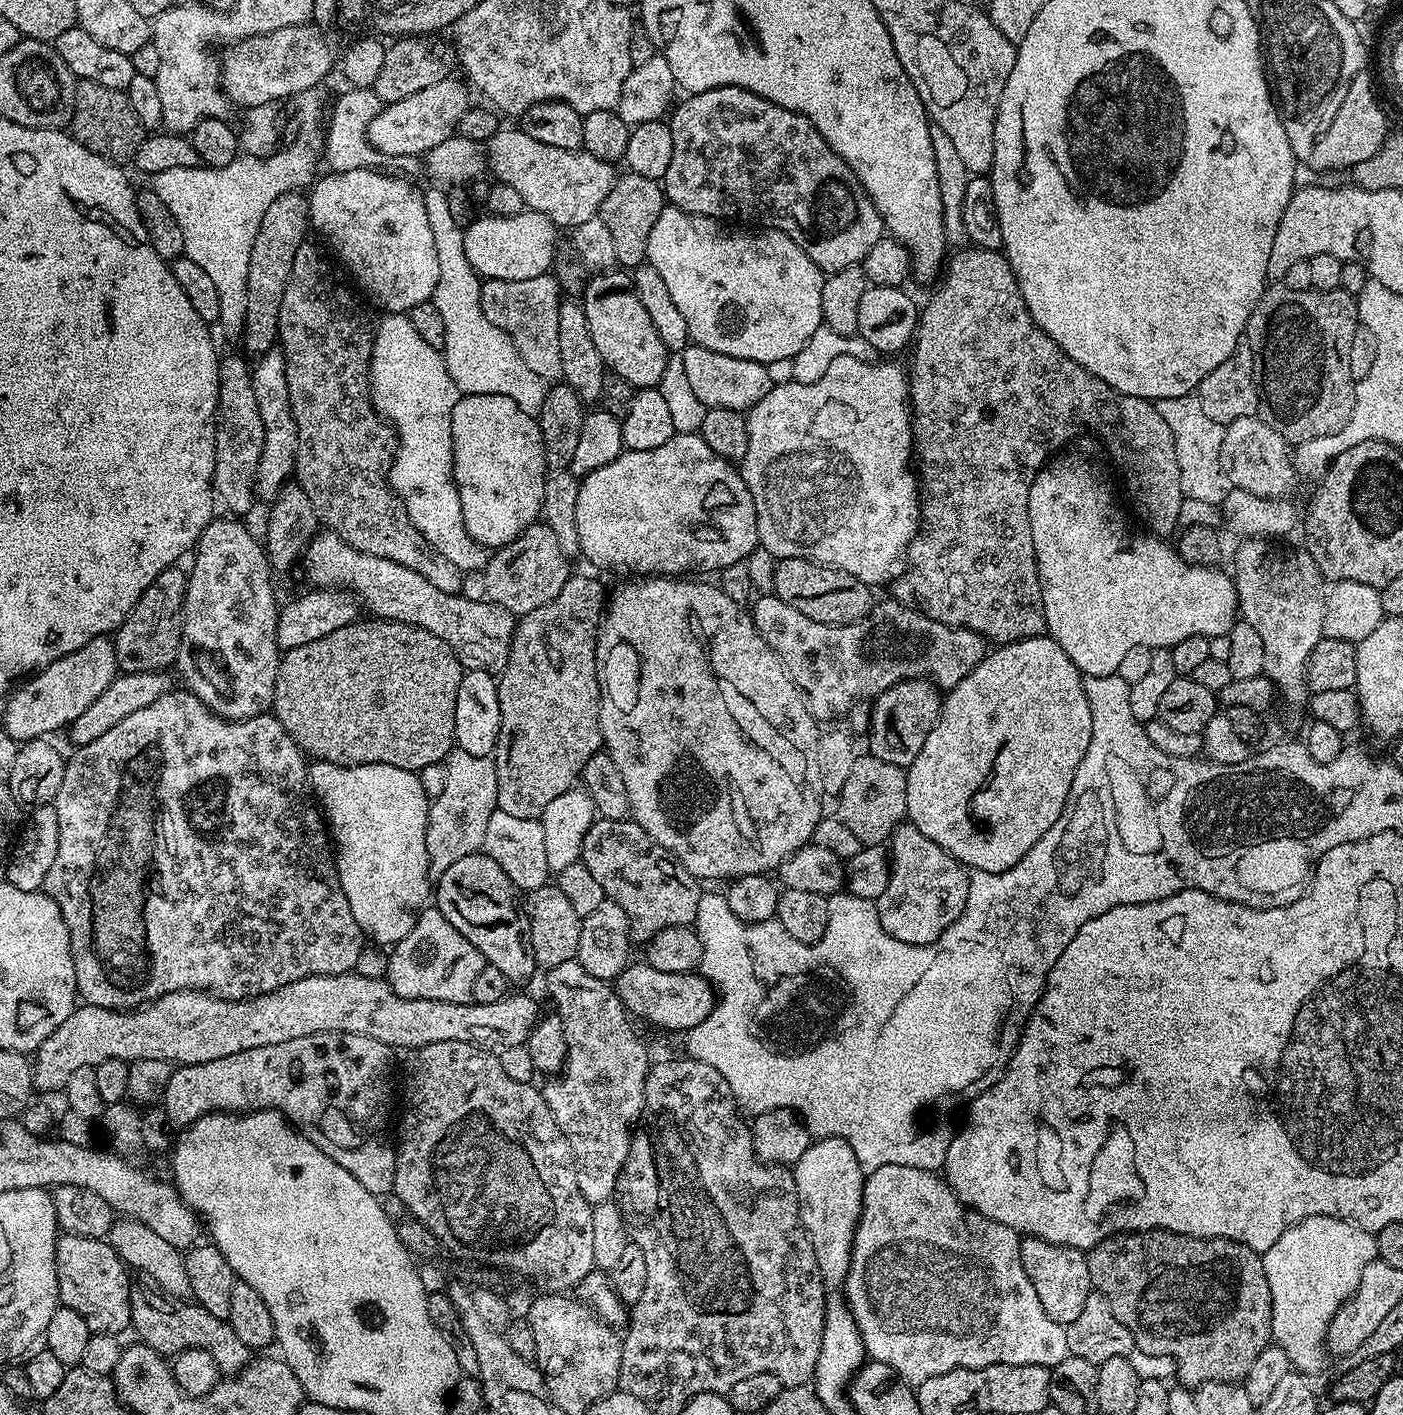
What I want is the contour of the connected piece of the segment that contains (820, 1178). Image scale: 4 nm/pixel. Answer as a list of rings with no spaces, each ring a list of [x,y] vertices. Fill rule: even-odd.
[[[825,1136],[813,1139],[806,1154],[802,1154],[792,1168],[792,1177],[798,1190],[802,1226],[810,1238],[810,1246],[814,1246],[814,1258],[818,1258],[818,1270],[824,1279],[825,1289],[843,1289],[860,1221],[866,1173],[858,1166],[858,1158],[854,1158],[854,1150],[850,1150],[845,1140]]]

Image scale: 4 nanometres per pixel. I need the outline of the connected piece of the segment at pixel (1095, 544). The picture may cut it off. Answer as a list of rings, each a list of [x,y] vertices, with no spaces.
[[[1072,452],[1069,456],[1060,456],[1057,455],[1055,459],[1051,462],[1044,465],[1043,468],[1040,469],[1040,473],[1036,475],[1034,478],[1034,482],[1030,486],[1030,502],[1028,503],[1028,517],[1030,518],[1030,534],[1034,538],[1034,554],[1036,555],[1036,569],[1038,570],[1038,574],[1040,575],[1040,589],[1042,590],[1042,606],[1044,607],[1044,613],[1046,614],[1046,622],[1048,623],[1046,632],[1047,635],[1051,636],[1052,639],[1058,642],[1058,646],[1062,646],[1062,650],[1066,650],[1066,654],[1070,658],[1070,662],[1074,662],[1074,666],[1078,669],[1078,671],[1084,676],[1110,676],[1116,673],[1118,670],[1118,662],[1122,662],[1122,658],[1126,654],[1126,650],[1130,650],[1134,646],[1138,646],[1141,644],[1142,646],[1146,646],[1147,648],[1153,650],[1171,650],[1172,647],[1175,646],[1178,642],[1183,642],[1185,638],[1190,638],[1191,636],[1208,636],[1210,630],[1208,628],[1221,628],[1221,630],[1227,630],[1232,627],[1233,624],[1236,623],[1238,619],[1238,607],[1236,600],[1236,590],[1235,590],[1235,582],[1233,577],[1229,575],[1226,571],[1219,572],[1221,569],[1216,566],[1209,566],[1207,564],[1187,564],[1182,557],[1180,557],[1180,553],[1176,551],[1175,547],[1167,539],[1161,538],[1155,534],[1143,534],[1144,536],[1132,536],[1132,528],[1127,524],[1126,521],[1120,520],[1124,516],[1124,512],[1122,509],[1116,505],[1116,500],[1112,497],[1112,492],[1110,489],[1104,485],[1104,480],[1100,477],[1100,472],[1095,468],[1094,465],[1091,464],[1090,461],[1087,460],[1086,457],[1083,456],[1080,452]]]

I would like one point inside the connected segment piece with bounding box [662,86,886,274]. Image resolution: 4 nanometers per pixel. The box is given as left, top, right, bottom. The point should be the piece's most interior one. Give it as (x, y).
(736, 154)

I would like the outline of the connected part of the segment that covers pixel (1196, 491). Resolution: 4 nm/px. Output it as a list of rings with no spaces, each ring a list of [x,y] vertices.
[[[1197,393],[1178,398],[1164,398],[1155,401],[1158,414],[1165,419],[1174,437],[1174,456],[1178,465],[1179,488],[1187,501],[1200,504],[1221,505],[1232,492],[1234,485],[1222,469],[1221,448],[1225,437],[1225,425],[1216,423],[1203,413],[1201,398]]]

